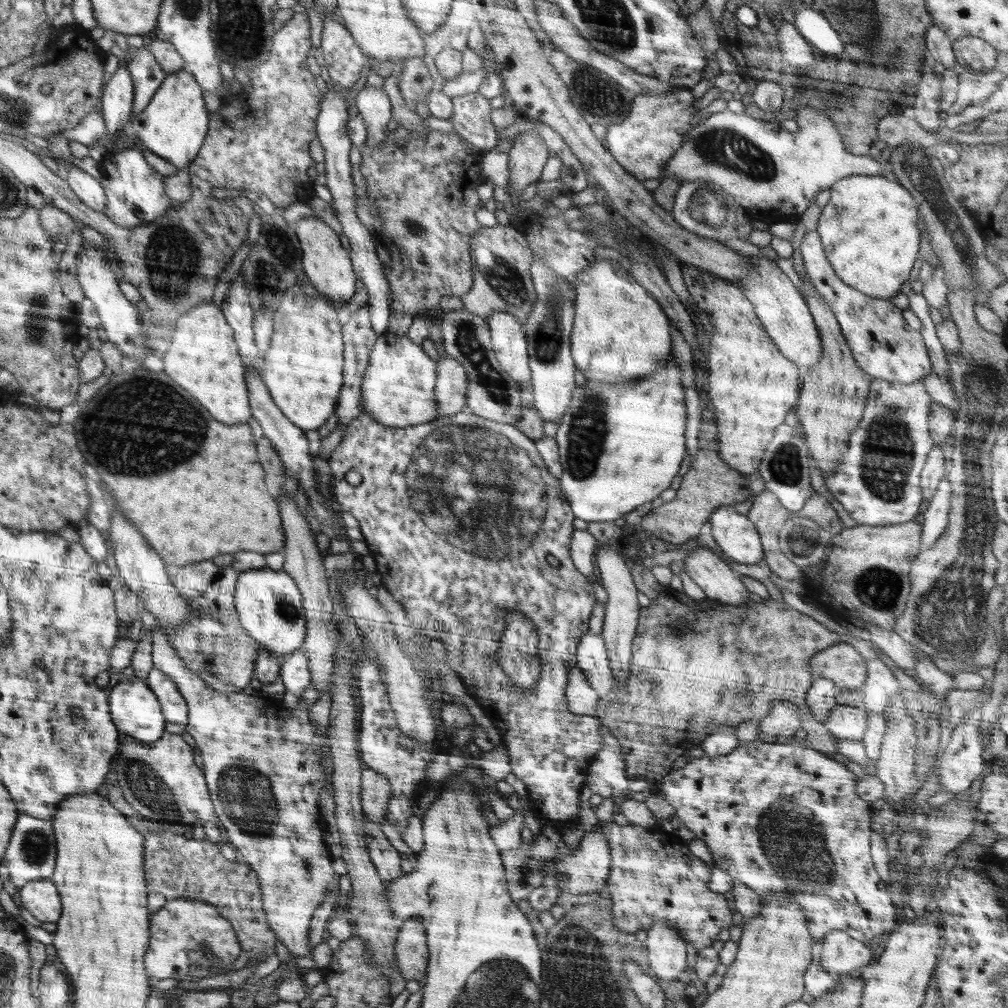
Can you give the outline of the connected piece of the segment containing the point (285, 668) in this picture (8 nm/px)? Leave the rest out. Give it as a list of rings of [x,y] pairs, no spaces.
[[[294,651],[284,657],[281,675],[286,692],[299,696],[310,686],[310,667],[303,651]]]

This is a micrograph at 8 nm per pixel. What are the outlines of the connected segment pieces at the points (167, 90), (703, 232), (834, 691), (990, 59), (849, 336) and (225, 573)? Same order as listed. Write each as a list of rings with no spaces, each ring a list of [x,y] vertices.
[[[185,69],[168,73],[150,104],[128,124],[130,134],[135,134],[142,146],[171,162],[178,170],[188,167],[203,146],[210,127],[209,111],[204,105],[202,87]]]
[[[696,179],[680,184],[673,202],[673,210],[671,213],[674,220],[686,230],[700,236],[712,236],[712,234],[716,234],[716,230],[714,230],[712,226],[706,226],[706,224],[696,222],[696,220],[690,216],[690,212],[688,212],[690,198],[692,198],[692,194],[700,188],[700,184],[704,184],[704,180]]]
[[[816,678],[806,693],[806,704],[810,714],[819,723],[825,724],[830,713],[838,705],[837,694],[841,691],[834,682],[827,678]]]
[[[968,36],[956,39],[952,50],[957,65],[972,74],[984,74],[996,65],[996,50],[982,38]]]
[[[817,230],[808,231],[803,236],[801,253],[814,290],[833,310],[852,356],[866,374],[891,383],[910,384],[932,372],[924,339],[920,331],[906,323],[903,310],[889,299],[872,298],[842,282],[826,258]]]
[[[211,560],[194,562],[192,564],[178,566],[165,564],[170,582],[177,587],[182,598],[189,603],[190,618],[184,626],[170,626],[170,624],[158,624],[157,628],[166,632],[169,643],[194,674],[205,681],[206,686],[224,694],[242,691],[250,684],[255,670],[259,649],[263,646],[255,638],[248,636],[241,626],[239,615],[235,609],[233,594],[239,572],[232,566],[218,566]]]

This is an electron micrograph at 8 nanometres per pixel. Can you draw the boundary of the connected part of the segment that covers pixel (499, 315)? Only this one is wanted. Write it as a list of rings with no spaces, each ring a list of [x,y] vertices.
[[[496,311],[487,319],[487,325],[497,361],[521,388],[531,380],[527,340],[522,322],[513,314]]]

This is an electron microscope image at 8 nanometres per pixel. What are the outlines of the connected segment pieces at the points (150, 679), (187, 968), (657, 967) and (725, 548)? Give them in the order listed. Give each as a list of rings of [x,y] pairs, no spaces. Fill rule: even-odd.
[[[154,667],[147,674],[146,681],[150,690],[156,692],[167,722],[186,725],[189,716],[189,705],[181,694],[177,683],[165,672]]]
[[[180,897],[166,901],[166,904],[159,911],[150,915],[149,933],[152,934],[152,940],[149,942],[149,952],[145,954],[145,968],[146,975],[155,981],[168,978],[179,981],[201,981],[203,978],[209,977],[212,969],[218,969],[218,975],[226,974],[229,972],[228,967],[238,960],[240,952],[243,951],[232,923],[217,910],[216,906],[212,906],[205,900]],[[202,945],[206,945],[207,950],[204,950]],[[207,952],[216,956],[216,964],[209,964],[202,960],[202,955]]]
[[[666,923],[651,926],[644,945],[648,951],[646,968],[655,978],[676,980],[687,970],[686,942]]]
[[[722,506],[712,512],[708,523],[712,525],[709,538],[730,559],[741,564],[758,564],[765,560],[760,535],[747,516]]]

